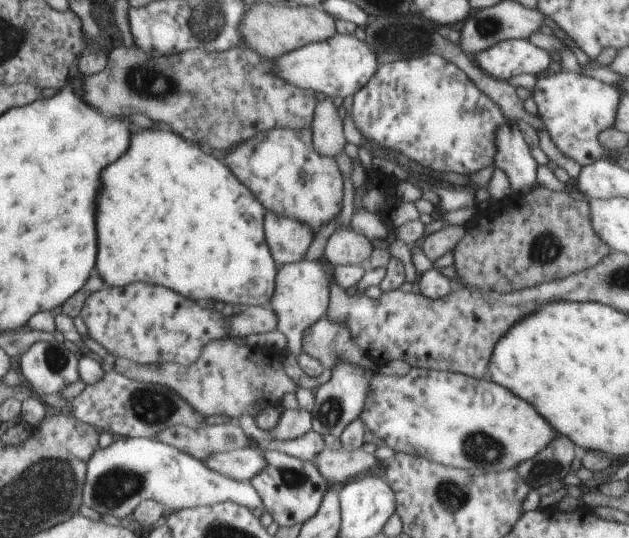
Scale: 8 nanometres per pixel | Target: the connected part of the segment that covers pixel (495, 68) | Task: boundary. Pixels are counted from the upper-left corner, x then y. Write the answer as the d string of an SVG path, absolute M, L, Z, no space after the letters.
M510 39L473 56L477 66L489 76L508 81L519 74L545 72L551 64L549 52L537 48L528 39Z

